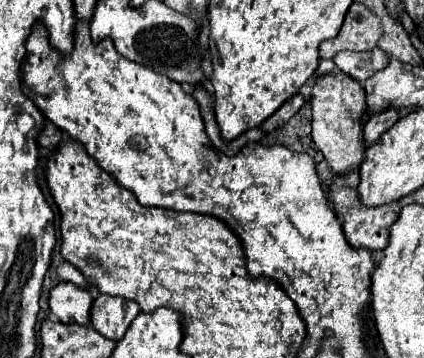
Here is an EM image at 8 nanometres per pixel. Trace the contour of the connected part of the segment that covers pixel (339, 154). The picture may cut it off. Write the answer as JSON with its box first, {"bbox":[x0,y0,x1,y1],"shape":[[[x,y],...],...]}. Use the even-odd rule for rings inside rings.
{"bbox":[310,71,366,173],"shape":[[[342,71],[316,75],[312,79],[310,103],[312,103],[312,139],[326,157],[332,173],[356,171],[366,151],[362,143],[362,123],[366,113],[366,95],[362,85]]]}

